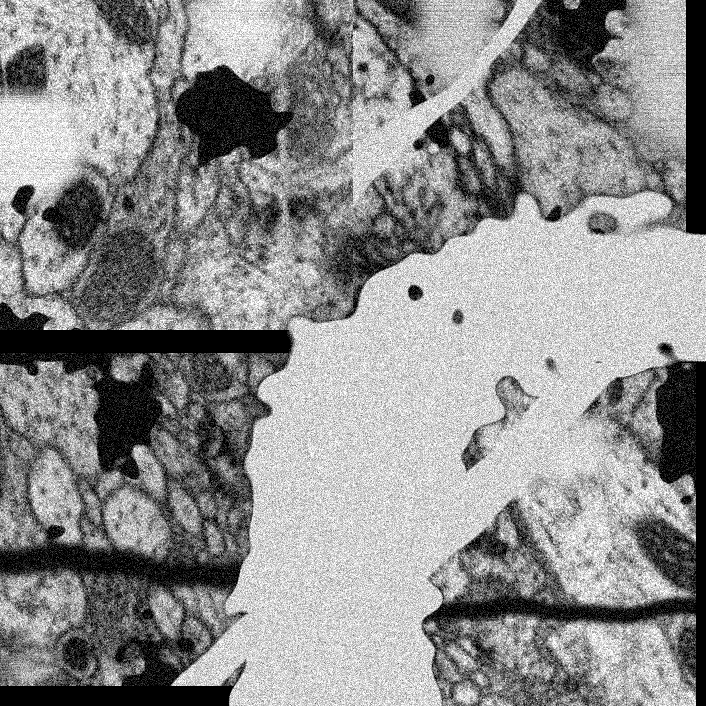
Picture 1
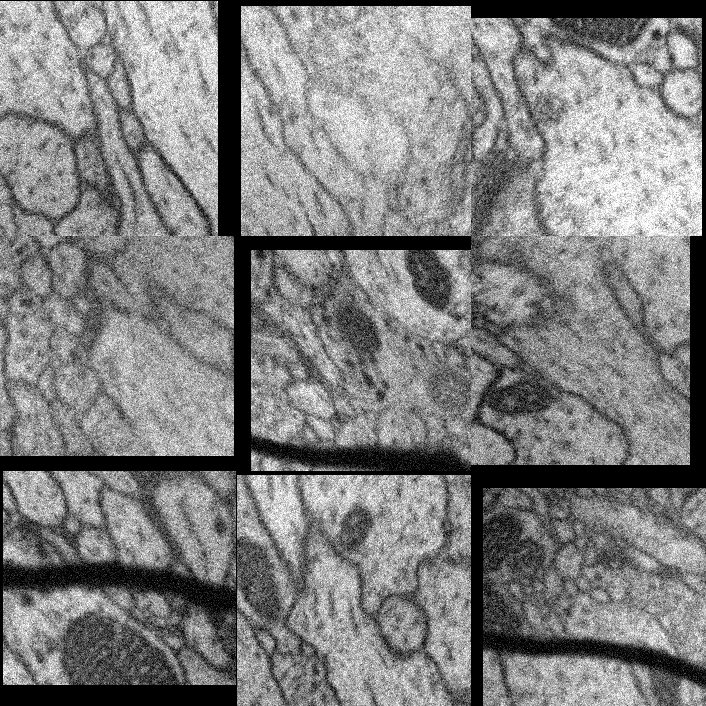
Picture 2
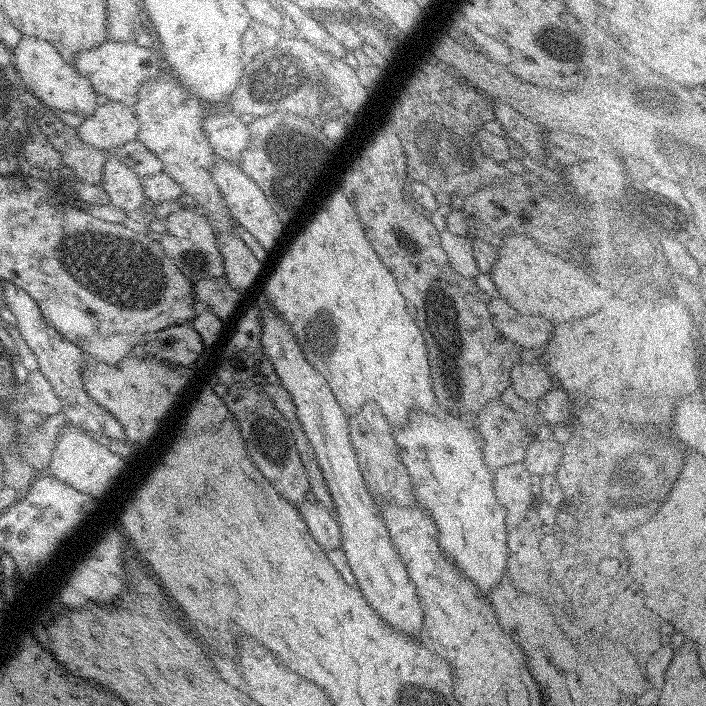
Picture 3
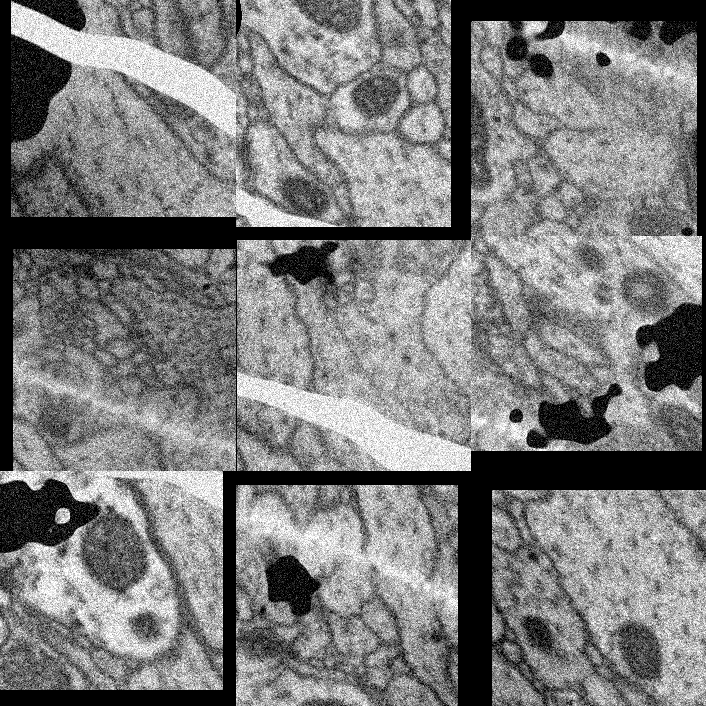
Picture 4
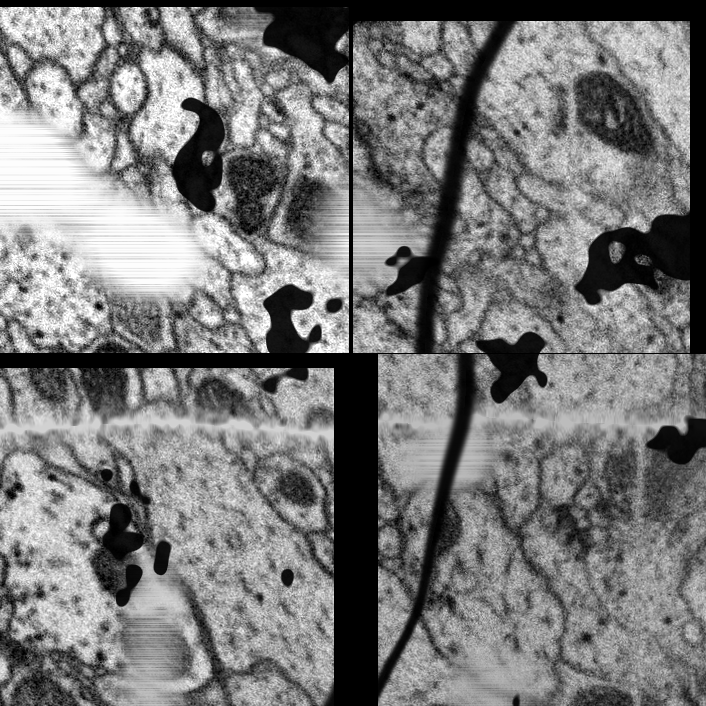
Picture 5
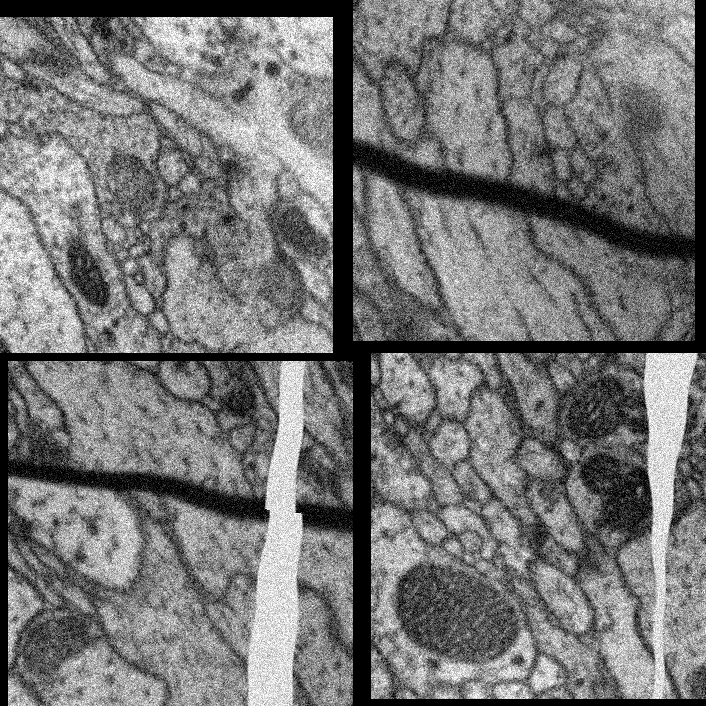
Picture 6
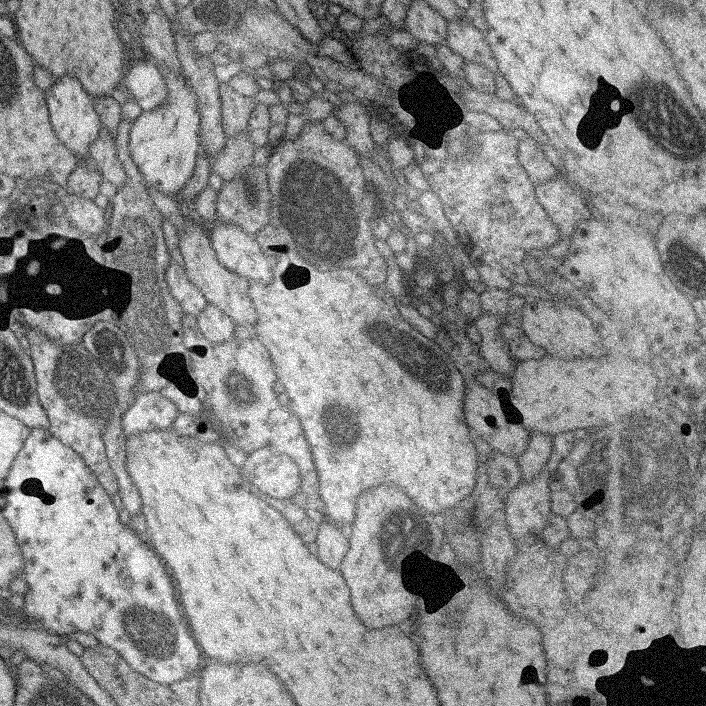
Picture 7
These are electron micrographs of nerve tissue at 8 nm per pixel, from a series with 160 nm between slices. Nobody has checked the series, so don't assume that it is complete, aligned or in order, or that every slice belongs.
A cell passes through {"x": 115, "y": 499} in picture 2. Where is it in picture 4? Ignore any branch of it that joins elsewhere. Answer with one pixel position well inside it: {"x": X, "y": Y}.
{"x": 423, "y": 645}

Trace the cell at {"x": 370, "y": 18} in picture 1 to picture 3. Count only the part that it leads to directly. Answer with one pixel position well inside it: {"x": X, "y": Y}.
{"x": 60, "y": 360}

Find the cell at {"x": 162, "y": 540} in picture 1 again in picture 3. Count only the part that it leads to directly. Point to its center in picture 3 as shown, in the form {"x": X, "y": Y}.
{"x": 195, "y": 11}

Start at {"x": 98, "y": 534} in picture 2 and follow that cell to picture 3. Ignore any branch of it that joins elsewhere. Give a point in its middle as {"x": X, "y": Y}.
{"x": 110, "y": 127}

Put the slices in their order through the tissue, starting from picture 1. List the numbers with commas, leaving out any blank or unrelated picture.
1, 7, 5, 4, 3, 6, 2

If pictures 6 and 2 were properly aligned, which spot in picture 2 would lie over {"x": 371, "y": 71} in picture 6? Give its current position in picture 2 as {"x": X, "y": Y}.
{"x": 372, "y": 628}

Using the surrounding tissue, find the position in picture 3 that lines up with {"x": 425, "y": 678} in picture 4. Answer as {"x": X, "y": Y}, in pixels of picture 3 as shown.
{"x": 196, "y": 226}

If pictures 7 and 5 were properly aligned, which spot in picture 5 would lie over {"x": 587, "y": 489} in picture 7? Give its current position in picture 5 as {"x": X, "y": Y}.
{"x": 610, "y": 486}

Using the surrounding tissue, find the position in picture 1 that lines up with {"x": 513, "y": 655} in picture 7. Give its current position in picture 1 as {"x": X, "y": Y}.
{"x": 179, "y": 303}

